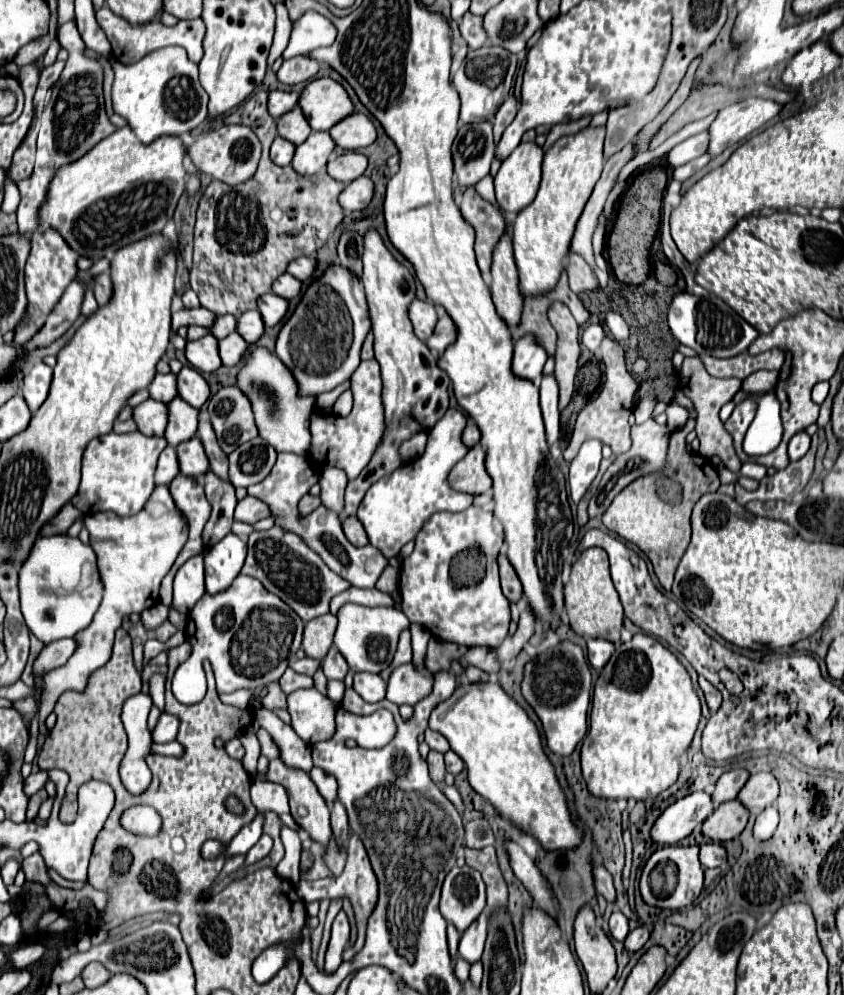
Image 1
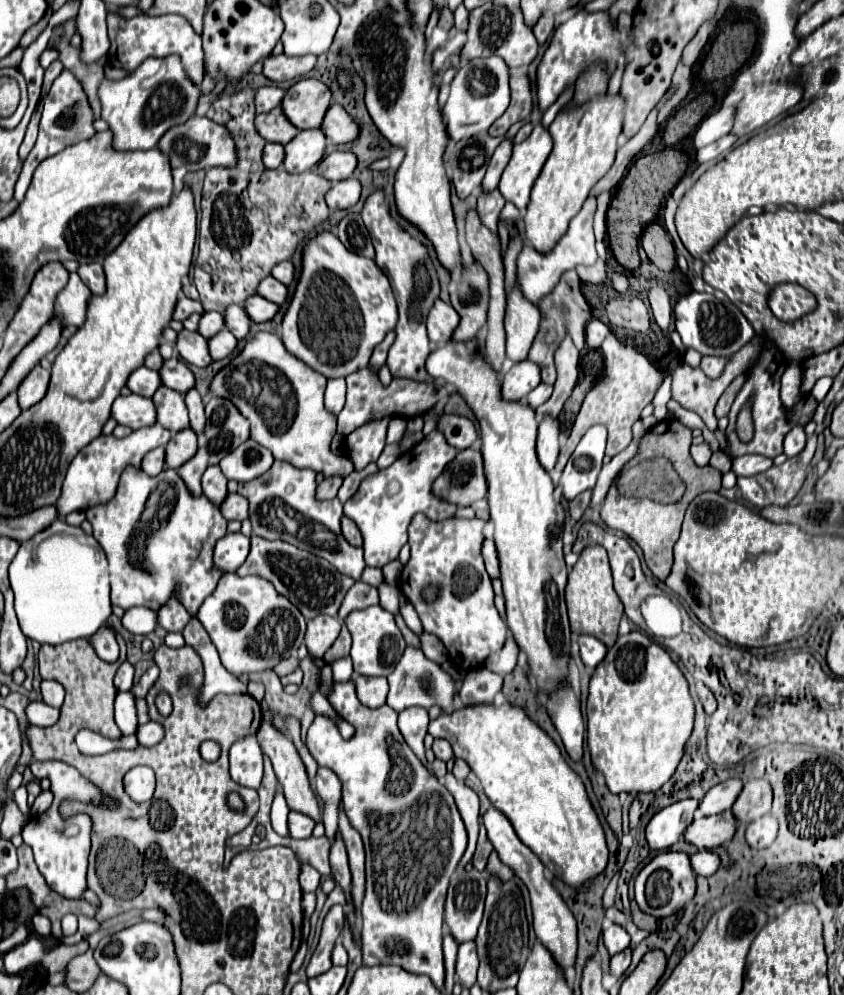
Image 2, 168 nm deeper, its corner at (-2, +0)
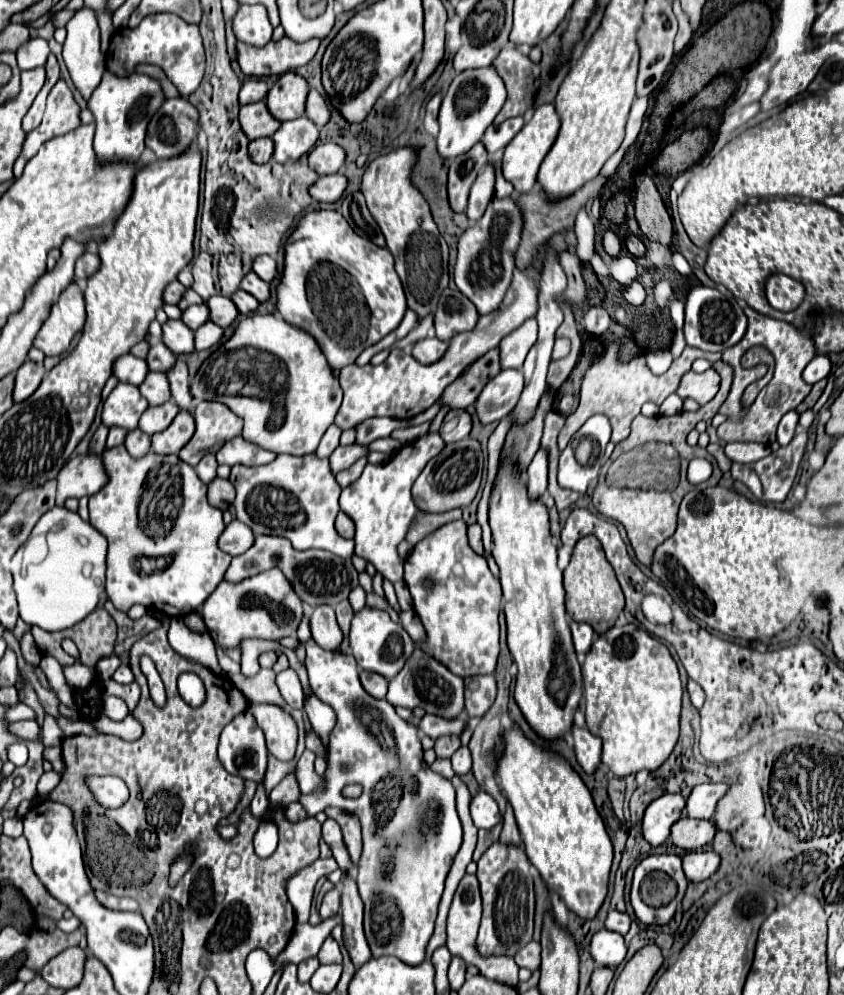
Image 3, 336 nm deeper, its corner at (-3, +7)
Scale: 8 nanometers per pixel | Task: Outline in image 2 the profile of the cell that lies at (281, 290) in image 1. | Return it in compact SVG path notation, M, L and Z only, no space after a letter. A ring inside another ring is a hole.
M268 276L268 278L264 278L264 282L260 282L260 296L268 298L276 304L284 304L288 298L288 288L274 276Z

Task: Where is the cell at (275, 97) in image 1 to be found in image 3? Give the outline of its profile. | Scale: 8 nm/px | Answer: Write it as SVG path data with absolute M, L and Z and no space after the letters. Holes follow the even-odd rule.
M249 79L243 83L241 91L239 91L239 103L247 105L247 103L255 103L261 101L265 97L265 91L269 91L269 85L261 79Z

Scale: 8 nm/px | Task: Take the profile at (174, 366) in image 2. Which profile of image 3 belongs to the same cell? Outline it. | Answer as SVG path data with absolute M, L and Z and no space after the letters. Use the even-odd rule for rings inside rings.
M153 343L145 361L147 361L149 371L165 373L167 369L171 369L175 365L175 355L163 343Z

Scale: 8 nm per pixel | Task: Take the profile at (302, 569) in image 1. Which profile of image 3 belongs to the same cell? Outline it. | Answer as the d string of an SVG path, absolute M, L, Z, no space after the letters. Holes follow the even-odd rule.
M265 535L255 537L255 543L251 545L251 549L247 549L243 555L233 557L223 581L241 583L243 579L247 579L251 575L257 575L257 573L273 569L273 567L279 567L285 573L285 577L291 581L291 585L297 591L297 595L301 597L301 601L309 603L311 607L317 607L323 603L337 605L341 599L347 599L349 593L357 587L357 571L349 559L337 557L337 555L333 555L329 551L321 551L321 549L297 551L291 547L291 543L287 539L265 537Z

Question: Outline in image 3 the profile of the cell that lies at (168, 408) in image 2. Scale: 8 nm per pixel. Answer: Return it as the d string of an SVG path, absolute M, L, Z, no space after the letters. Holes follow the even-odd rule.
M149 371L145 381L139 385L139 391L149 401L149 405L157 405L157 403L163 403L165 399L171 399L169 381L167 381L165 373Z

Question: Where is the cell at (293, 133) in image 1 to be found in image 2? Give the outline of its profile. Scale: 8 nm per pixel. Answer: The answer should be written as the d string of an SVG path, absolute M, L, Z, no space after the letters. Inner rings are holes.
M274 108L268 114L258 114L256 128L260 130L260 136L264 136L268 142L278 142L278 144L288 144L296 136L296 132L300 132L284 116L282 108Z

